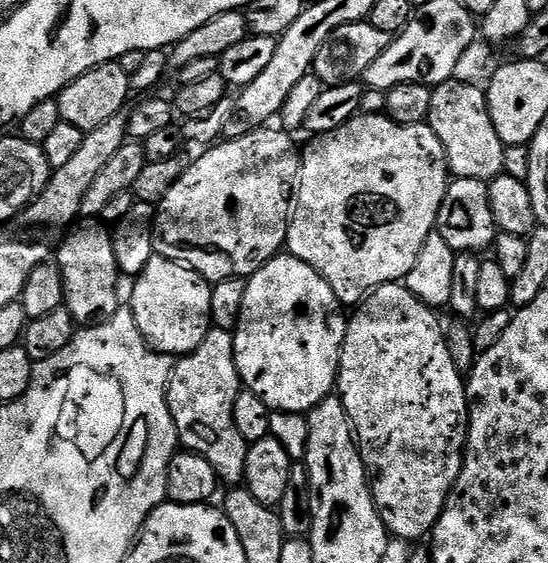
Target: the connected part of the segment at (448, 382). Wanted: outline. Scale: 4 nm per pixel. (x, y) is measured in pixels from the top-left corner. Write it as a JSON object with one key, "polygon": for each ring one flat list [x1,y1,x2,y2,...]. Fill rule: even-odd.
{"polygon":[[403,283,383,284,382,287,371,293,351,313,348,320,348,329,344,335,344,345,340,351,340,375,338,377,338,395,344,404,344,409,348,415,348,421,352,424,352,430,356,438,356,443,360,450,360,456,364,459,364,466,368,470,370,477,370,487,372,497,376,503,376,509,380,512,380,517,384,527,397,540,414,542,429,535,436,527,438,518,444,509,444,503,448,501,448,495,452,492,452,487,456,484,456,479,460,476,460,471,464,465,464,449,468,442,468,389,465,377,454,366,454,358,450,358,448,349,448,337,445,329,440,328,440,320,433,309,425,306,419,298,404,287]]}

